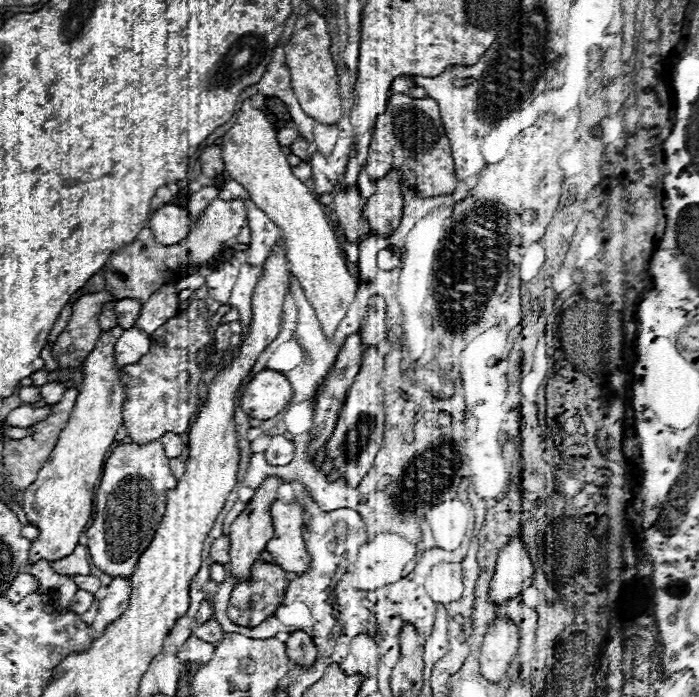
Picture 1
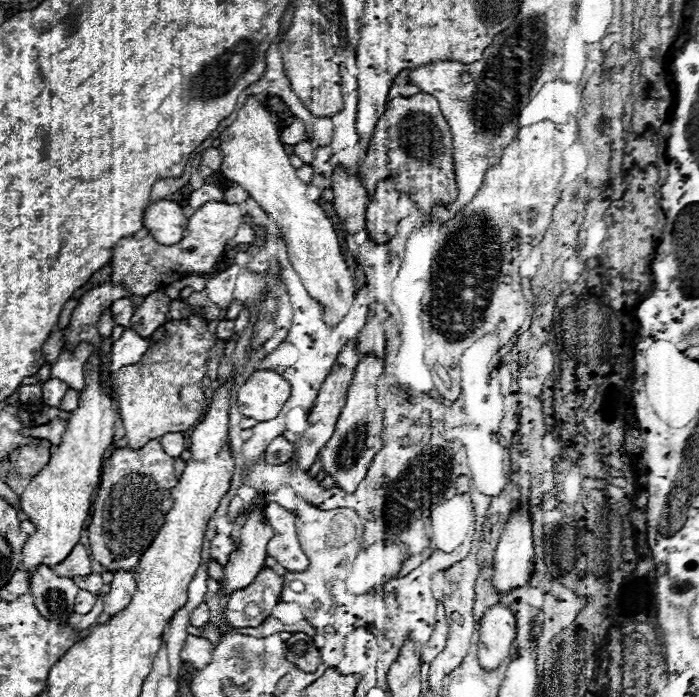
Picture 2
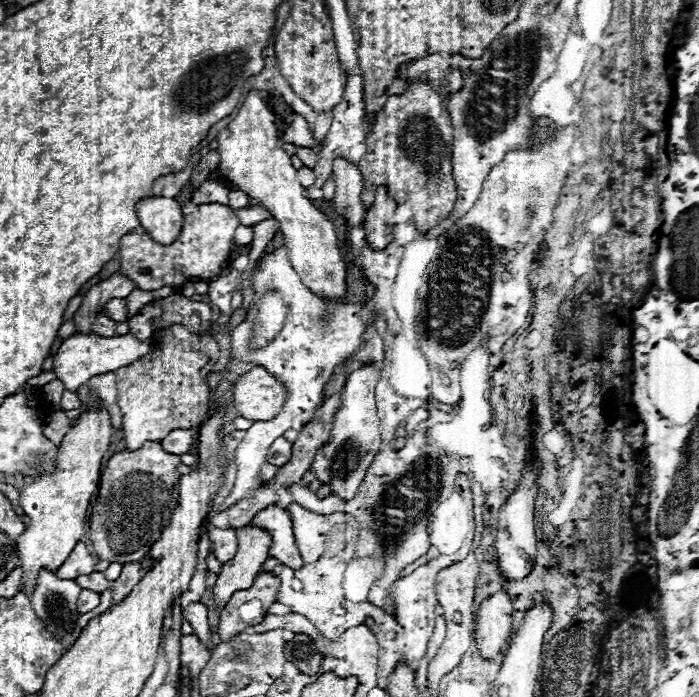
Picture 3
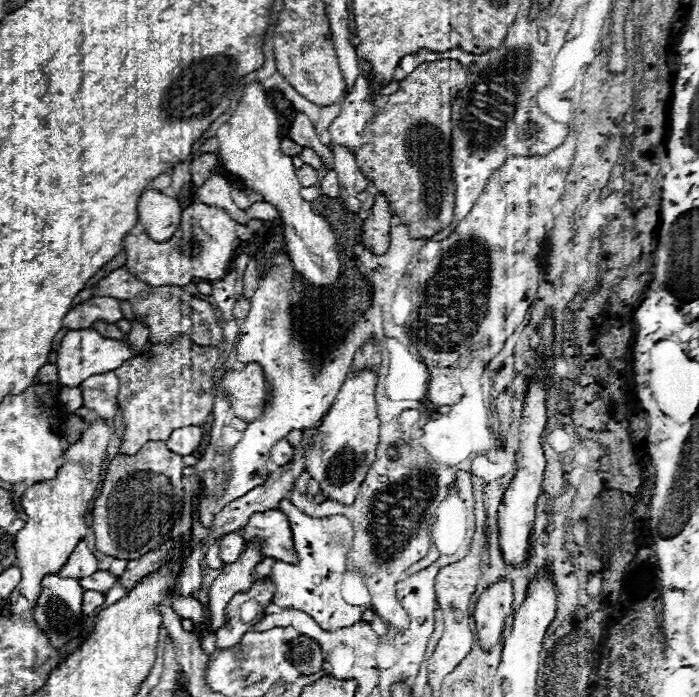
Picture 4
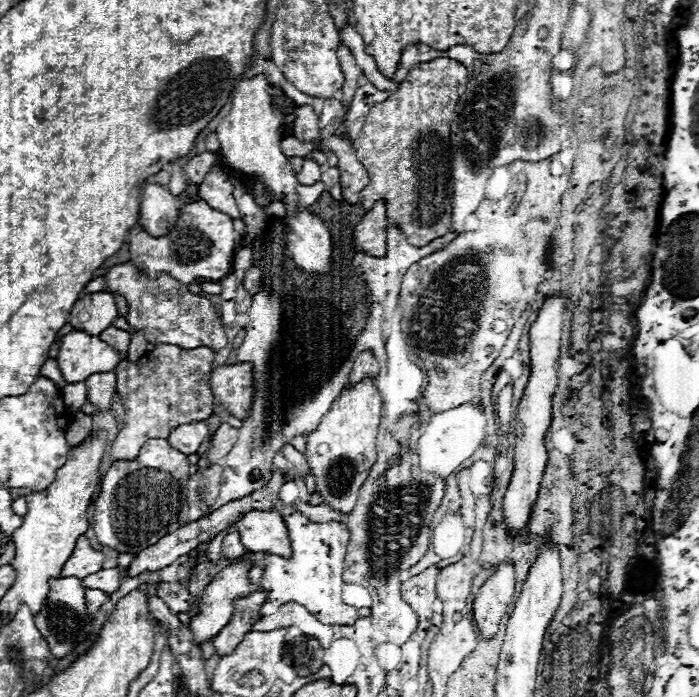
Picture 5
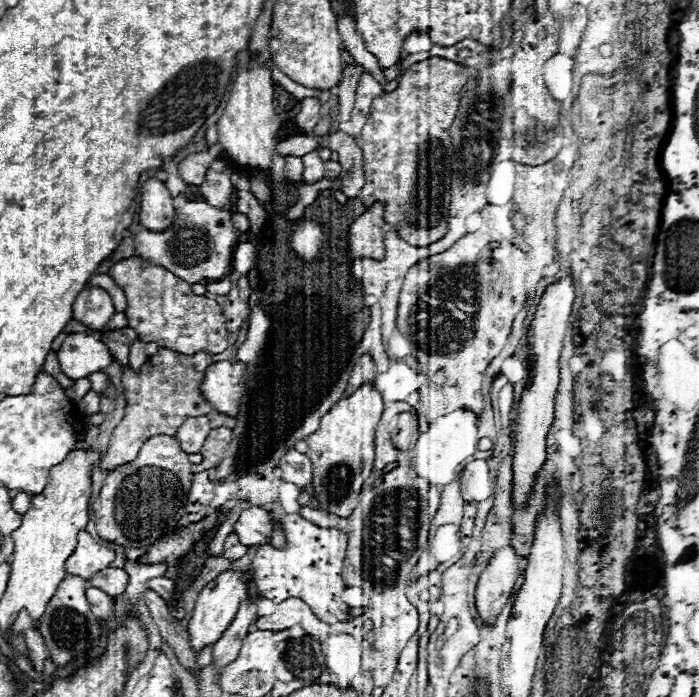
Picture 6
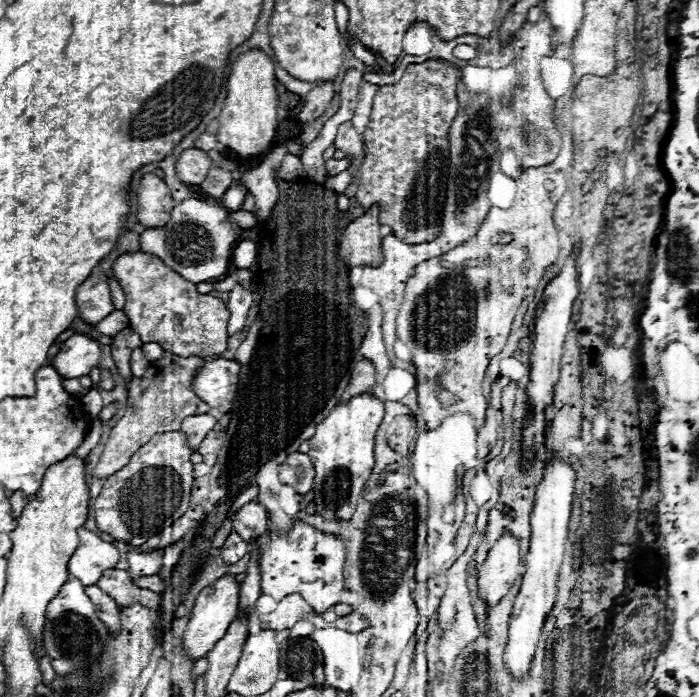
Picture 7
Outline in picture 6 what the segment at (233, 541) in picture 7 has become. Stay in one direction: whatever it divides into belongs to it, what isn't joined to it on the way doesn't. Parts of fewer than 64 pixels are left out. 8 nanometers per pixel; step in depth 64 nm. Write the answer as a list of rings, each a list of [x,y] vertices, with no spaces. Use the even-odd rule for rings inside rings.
[[[232,532],[228,538],[226,538],[226,544],[224,544],[224,552],[222,552],[222,556],[224,558],[228,558],[228,560],[238,560],[238,558],[242,558],[244,554],[248,552],[248,546],[244,546],[244,544],[240,544],[240,540],[238,540],[238,536]]]

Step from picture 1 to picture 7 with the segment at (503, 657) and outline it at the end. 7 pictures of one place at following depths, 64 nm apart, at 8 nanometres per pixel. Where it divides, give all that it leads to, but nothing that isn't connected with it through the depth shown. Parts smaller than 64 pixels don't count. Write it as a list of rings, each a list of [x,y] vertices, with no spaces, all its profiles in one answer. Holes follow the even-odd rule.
[[[510,532],[502,534],[488,552],[486,562],[478,568],[478,594],[486,604],[496,604],[520,576],[520,546]]]

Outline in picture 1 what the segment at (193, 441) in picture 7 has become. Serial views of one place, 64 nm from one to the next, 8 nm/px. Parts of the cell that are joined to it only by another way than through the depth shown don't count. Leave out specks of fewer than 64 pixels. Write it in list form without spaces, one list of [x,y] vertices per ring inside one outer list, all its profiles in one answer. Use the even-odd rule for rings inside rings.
[[[168,432],[168,434],[164,434],[162,438],[160,438],[160,442],[164,444],[164,450],[166,450],[166,456],[168,458],[178,458],[180,454],[182,454],[182,450],[184,450],[184,438],[180,438],[180,434],[172,434],[172,432]]]

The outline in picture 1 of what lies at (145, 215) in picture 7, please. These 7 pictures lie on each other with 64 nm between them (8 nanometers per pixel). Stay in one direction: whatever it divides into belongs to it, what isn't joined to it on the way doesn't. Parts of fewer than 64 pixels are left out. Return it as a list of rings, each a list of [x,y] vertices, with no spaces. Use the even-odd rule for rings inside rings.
[[[164,204],[156,208],[148,218],[148,226],[154,232],[156,242],[164,246],[172,246],[184,240],[184,236],[188,236],[190,222],[192,220],[188,212],[176,204]]]

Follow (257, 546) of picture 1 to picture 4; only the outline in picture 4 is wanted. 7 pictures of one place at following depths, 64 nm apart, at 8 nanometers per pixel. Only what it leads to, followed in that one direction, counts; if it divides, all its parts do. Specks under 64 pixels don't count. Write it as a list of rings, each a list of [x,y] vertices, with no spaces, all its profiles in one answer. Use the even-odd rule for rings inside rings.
[[[246,544],[240,558],[232,564],[224,564],[220,576],[210,586],[210,606],[206,606],[208,620],[206,632],[216,632],[226,622],[226,606],[232,596],[248,592],[252,588],[252,570],[262,560],[260,550],[254,544]]]

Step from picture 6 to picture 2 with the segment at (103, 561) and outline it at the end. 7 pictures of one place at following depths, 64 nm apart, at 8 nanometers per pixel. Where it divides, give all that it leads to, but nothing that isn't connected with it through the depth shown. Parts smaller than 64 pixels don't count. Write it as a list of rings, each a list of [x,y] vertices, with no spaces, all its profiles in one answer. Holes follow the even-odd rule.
[[[78,544],[70,556],[60,562],[58,566],[52,568],[60,578],[74,578],[74,576],[88,576],[92,570],[90,570],[90,554],[88,554],[88,548]]]

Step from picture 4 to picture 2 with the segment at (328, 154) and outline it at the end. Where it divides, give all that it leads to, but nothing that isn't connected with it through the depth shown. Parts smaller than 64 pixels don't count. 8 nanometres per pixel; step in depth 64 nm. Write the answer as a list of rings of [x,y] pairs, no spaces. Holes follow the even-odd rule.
[[[295,119],[294,122],[292,122],[284,132],[282,132],[280,140],[282,140],[284,144],[292,144],[292,146],[296,146],[296,144],[300,144],[300,142],[306,142],[306,140],[308,140],[308,136],[306,136],[304,122],[302,122],[302,120]]]

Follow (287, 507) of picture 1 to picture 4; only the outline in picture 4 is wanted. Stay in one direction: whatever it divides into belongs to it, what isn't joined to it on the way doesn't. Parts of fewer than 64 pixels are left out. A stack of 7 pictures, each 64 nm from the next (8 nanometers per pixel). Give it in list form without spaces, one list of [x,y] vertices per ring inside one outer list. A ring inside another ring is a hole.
[[[280,510],[254,512],[248,518],[248,524],[242,530],[242,538],[246,542],[258,540],[260,552],[288,564],[296,564],[296,552],[292,546],[292,532],[288,518]]]

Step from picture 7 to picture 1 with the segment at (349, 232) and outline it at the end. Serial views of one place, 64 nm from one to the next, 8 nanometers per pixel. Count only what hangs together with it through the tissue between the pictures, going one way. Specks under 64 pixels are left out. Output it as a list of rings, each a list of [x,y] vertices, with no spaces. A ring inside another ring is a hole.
[[[398,170],[388,172],[376,182],[376,192],[364,206],[364,218],[370,230],[384,238],[398,228],[402,218],[402,184]]]

